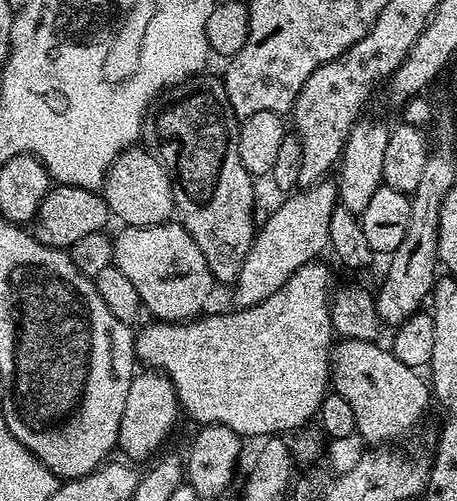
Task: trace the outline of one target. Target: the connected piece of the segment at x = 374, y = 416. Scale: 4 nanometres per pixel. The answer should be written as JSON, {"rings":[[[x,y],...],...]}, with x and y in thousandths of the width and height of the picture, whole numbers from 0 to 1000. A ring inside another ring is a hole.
{"rings":[[[746,677],[729,691],[729,709],[724,715],[724,776],[726,782],[751,788],[751,796],[759,796],[759,804],[768,804],[768,820],[777,820],[777,844],[781,846],[781,864],[788,866],[792,878],[816,892],[842,892],[853,884],[869,884],[875,872],[886,872],[921,838],[930,832],[930,822],[939,816],[939,792],[943,800],[943,768],[915,739],[891,733],[891,725],[873,725],[873,717],[864,717],[858,695],[834,691],[825,681],[788,681],[786,677]]]}

